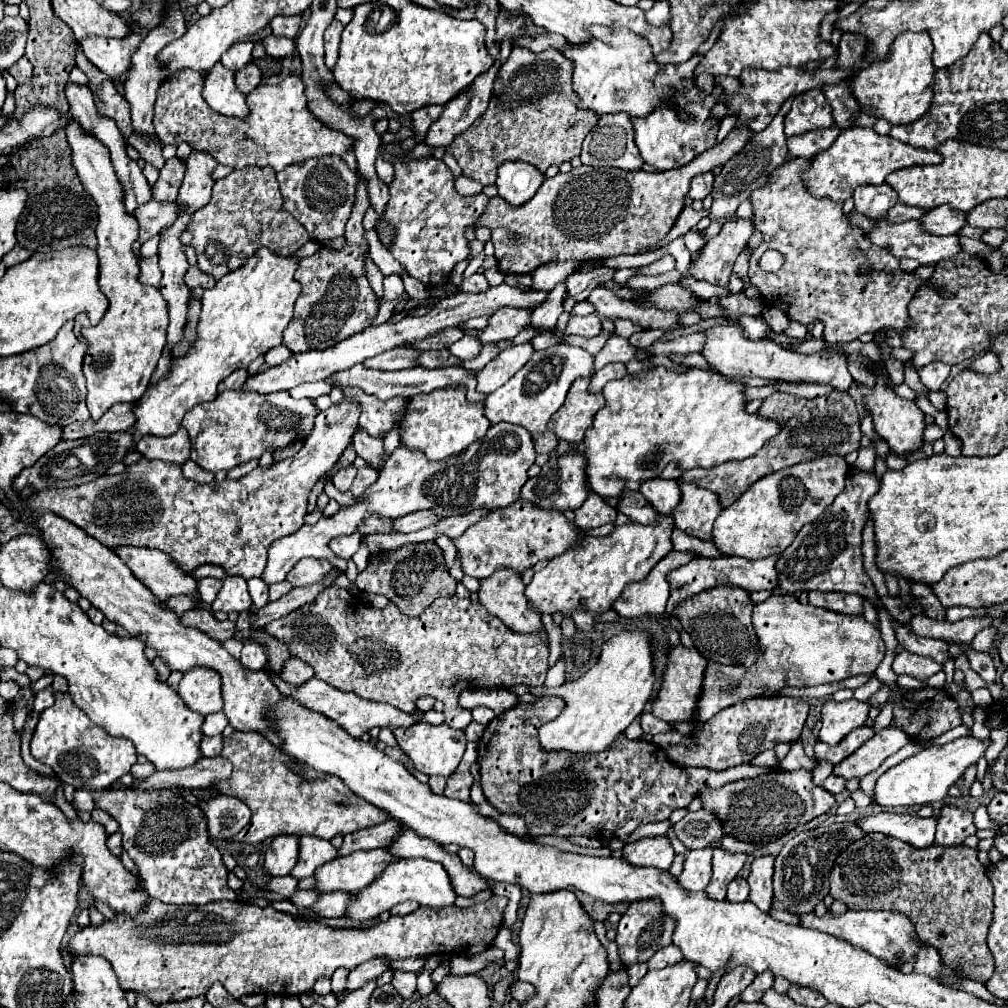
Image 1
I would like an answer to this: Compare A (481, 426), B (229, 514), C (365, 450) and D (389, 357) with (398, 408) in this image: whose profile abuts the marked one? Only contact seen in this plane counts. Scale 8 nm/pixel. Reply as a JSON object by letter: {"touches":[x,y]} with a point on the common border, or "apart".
{"A":{"touches":[404,413]},"B":{"touches":[358,406]},"C":{"touches":[371,434]},"D":"apart"}

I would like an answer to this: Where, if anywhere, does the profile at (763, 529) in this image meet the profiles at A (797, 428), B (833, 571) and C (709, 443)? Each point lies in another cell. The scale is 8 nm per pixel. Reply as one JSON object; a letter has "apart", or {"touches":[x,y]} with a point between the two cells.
{"A":{"touches":[779,470]},"B":{"touches":[821,514]},"C":"apart"}

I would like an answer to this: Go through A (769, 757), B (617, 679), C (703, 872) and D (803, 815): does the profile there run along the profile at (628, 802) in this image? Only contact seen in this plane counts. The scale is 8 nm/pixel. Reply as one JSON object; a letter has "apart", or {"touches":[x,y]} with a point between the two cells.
{"A":{"touches":[762,766]},"B":{"touches":[555,718]},"C":"apart","D":{"touches":[733,781]}}

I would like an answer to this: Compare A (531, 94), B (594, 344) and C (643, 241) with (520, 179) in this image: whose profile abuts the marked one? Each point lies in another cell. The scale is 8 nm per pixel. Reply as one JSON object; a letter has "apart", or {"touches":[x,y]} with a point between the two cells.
{"A":{"touches":[519,161]},"B":"apart","C":{"touches":[521,204]}}

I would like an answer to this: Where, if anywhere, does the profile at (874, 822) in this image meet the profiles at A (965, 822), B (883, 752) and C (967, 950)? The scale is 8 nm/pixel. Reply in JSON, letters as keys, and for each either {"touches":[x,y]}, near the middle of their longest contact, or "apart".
{"A":{"touches":[935,830]},"B":"apart","C":{"touches":[900,839]}}

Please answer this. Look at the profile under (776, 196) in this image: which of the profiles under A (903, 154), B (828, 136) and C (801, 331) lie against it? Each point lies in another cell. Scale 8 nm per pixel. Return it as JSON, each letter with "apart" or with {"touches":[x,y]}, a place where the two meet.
{"A":{"touches":[810,191]},"B":{"touches":[803,158]},"C":{"touches":[798,322]}}

